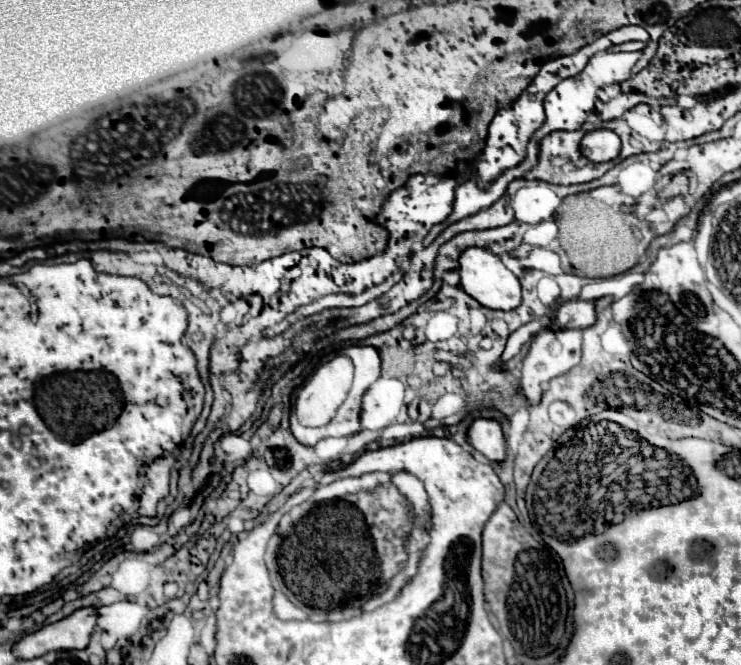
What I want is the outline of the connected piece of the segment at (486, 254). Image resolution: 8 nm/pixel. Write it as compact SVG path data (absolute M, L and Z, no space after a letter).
M467 248L461 258L461 288L473 296L481 306L493 310L513 310L521 304L521 282L489 248Z

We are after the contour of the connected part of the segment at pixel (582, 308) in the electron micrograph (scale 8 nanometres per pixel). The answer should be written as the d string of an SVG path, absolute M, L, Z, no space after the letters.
M569 300L557 308L557 320L551 328L589 328L595 322L595 300Z

